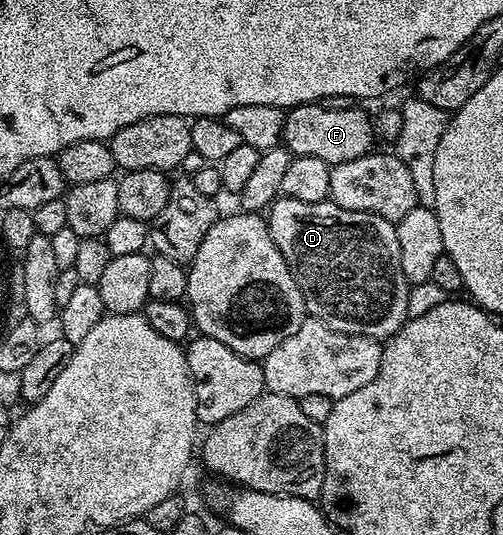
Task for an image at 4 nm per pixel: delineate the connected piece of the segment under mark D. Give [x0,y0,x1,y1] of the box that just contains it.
[267,196,411,339]

